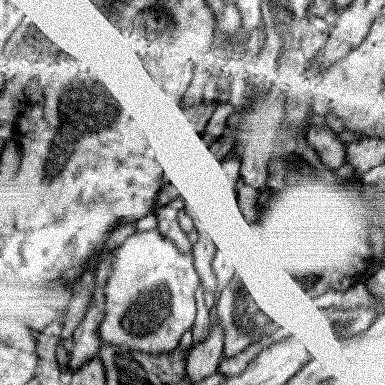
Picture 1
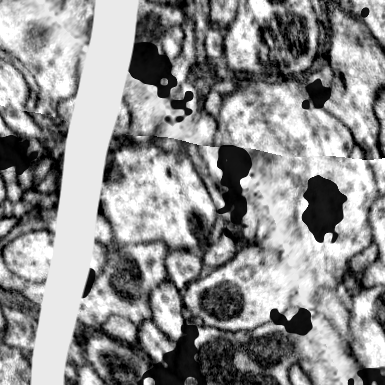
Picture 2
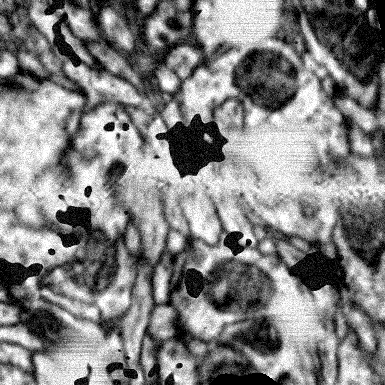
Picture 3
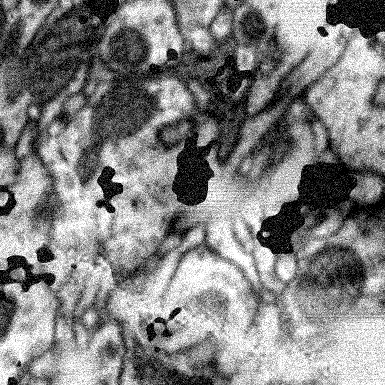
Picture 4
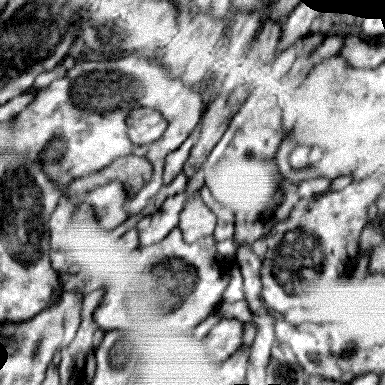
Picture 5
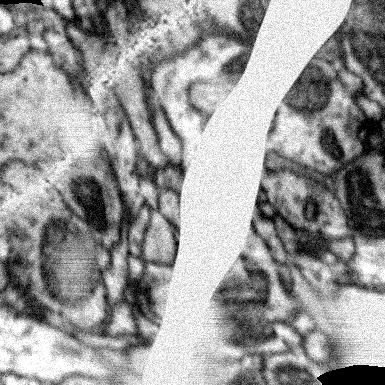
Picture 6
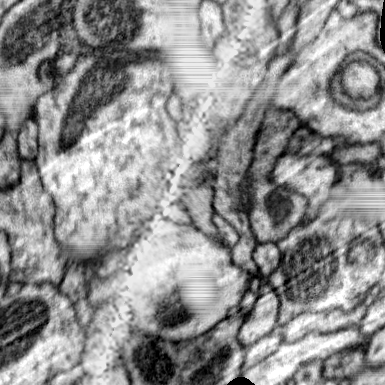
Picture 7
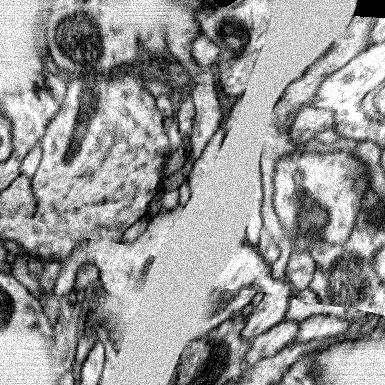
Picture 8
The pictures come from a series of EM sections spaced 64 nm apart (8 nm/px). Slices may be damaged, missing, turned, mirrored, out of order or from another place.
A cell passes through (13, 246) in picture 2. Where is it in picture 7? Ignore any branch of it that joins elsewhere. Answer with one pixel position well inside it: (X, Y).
(360, 253)

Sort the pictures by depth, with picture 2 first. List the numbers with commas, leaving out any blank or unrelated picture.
2, 8, 7, 1, 4, 6, 5, 3

